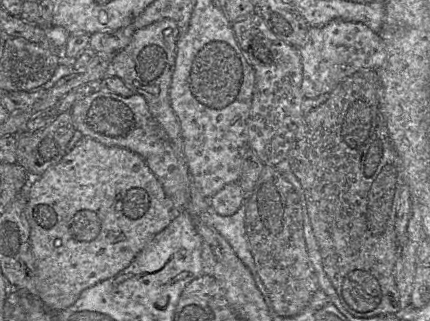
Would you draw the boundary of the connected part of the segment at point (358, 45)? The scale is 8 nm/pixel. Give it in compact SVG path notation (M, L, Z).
M334 19L323 26L310 27L308 40L298 48L303 67L301 92L305 98L316 98L322 94L331 93L343 80L362 70L378 69L386 60L386 45L379 33L359 22Z

